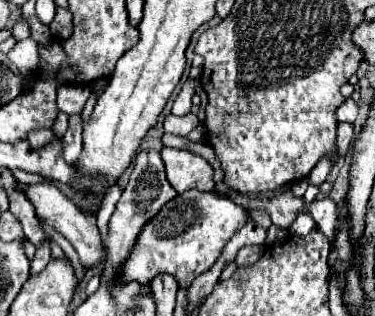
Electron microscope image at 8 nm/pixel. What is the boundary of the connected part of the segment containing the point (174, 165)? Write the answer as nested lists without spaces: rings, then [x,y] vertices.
[[[164,147],[160,155],[166,165],[166,177],[178,193],[186,189],[214,189],[214,169],[204,157],[172,147]]]

